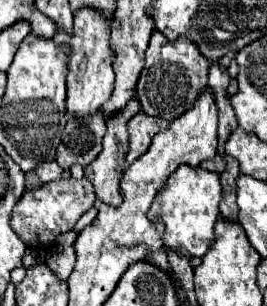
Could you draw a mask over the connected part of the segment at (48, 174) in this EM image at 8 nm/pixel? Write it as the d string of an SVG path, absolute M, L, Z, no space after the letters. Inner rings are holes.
M56 160L42 162L36 166L36 174L42 182L52 182L52 180L58 180L58 168L60 168L60 164Z

